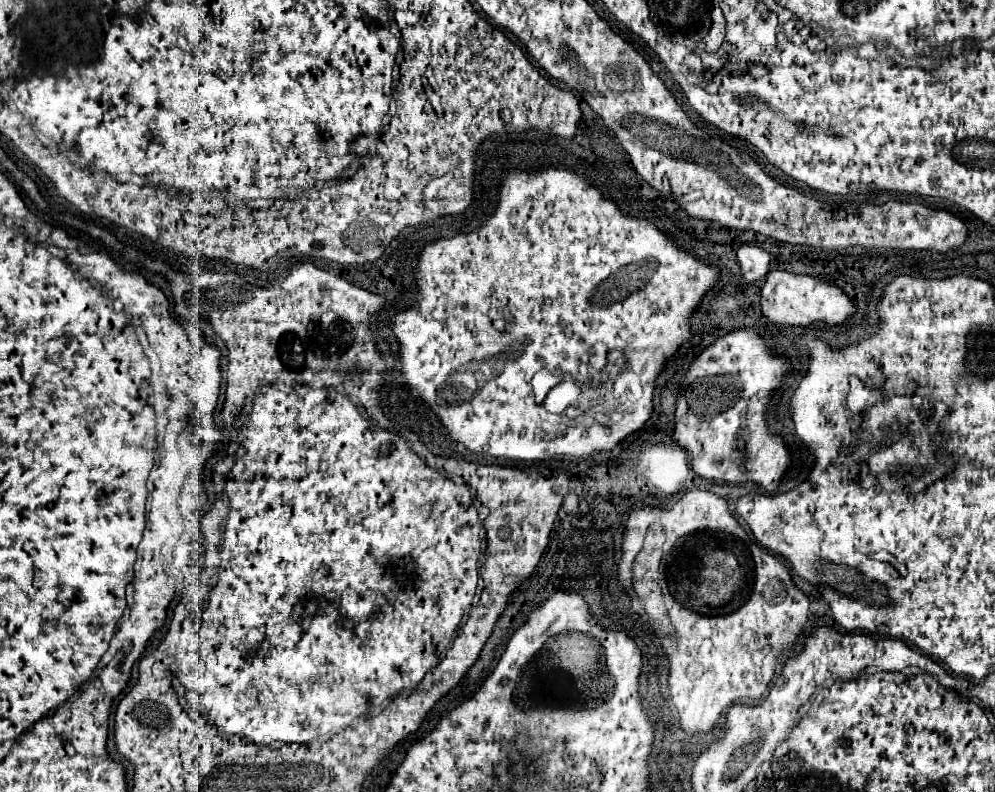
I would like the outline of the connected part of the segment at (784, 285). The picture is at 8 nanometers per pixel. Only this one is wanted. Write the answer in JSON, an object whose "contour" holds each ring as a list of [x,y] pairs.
{"contour":[[[769,272],[761,290],[761,312],[775,326],[809,326],[817,320],[827,324],[843,324],[849,314],[855,314],[855,306],[841,292],[841,288],[827,284],[813,276],[799,276],[791,272]]]}

